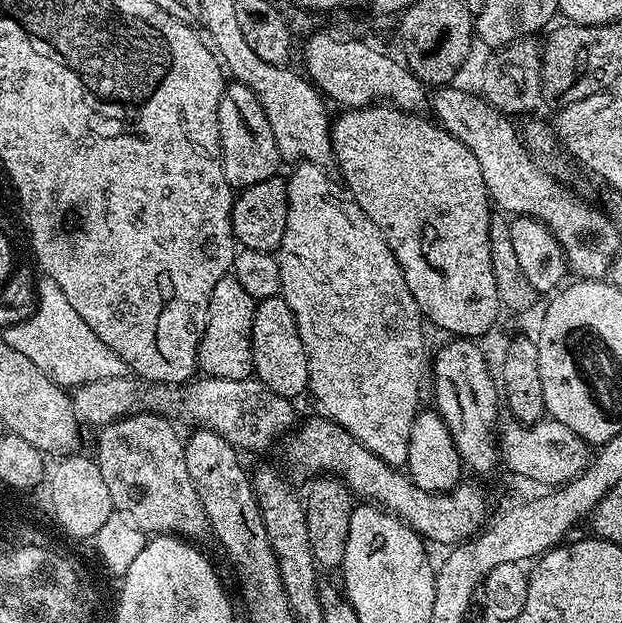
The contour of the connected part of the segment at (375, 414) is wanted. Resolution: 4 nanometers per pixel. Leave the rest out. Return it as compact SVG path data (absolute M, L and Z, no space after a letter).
M302 161L294 167L291 178L286 179L287 183L287 219L285 220L285 236L281 236L281 244L277 251L279 260L279 285L281 297L289 304L289 308L295 317L295 323L301 336L301 344L307 353L307 381L309 383L309 394L315 397L315 402L320 406L322 413L330 418L341 428L348 430L357 441L369 452L373 452L385 464L396 468L403 468L407 465L409 456L409 432L413 428L415 415L421 409L419 403L419 385L423 382L423 326L425 319L417 300L413 300L413 292L409 292L409 284L405 284L403 270L397 264L389 244L381 236L377 224L365 216L358 204L346 197L334 198L331 195L331 178L324 167L312 162Z

